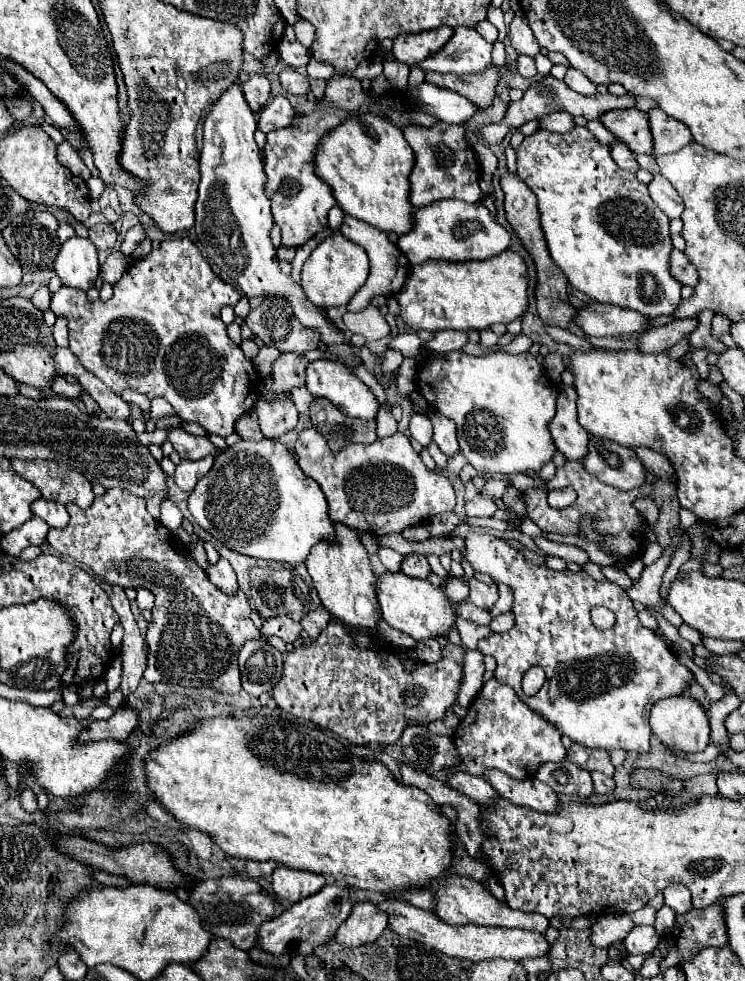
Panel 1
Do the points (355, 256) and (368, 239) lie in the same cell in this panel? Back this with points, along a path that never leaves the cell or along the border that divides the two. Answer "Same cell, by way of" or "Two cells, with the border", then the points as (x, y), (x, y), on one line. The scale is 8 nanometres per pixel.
Two cells, with the border (338, 232), (341, 232), (353, 243), (363, 247), (370, 263), (370, 273), (367, 281), (365, 281), (365, 284), (355, 293), (355, 296), (346, 306)

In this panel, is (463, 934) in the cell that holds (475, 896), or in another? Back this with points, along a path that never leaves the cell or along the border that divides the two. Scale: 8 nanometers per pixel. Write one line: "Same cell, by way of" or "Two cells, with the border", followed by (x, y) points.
Two cells, with the border (432, 910), (436, 916), (439, 916), (445, 923), (451, 925), (475, 924), (497, 926), (509, 929), (533, 930), (537, 931), (537, 933), (545, 934)

